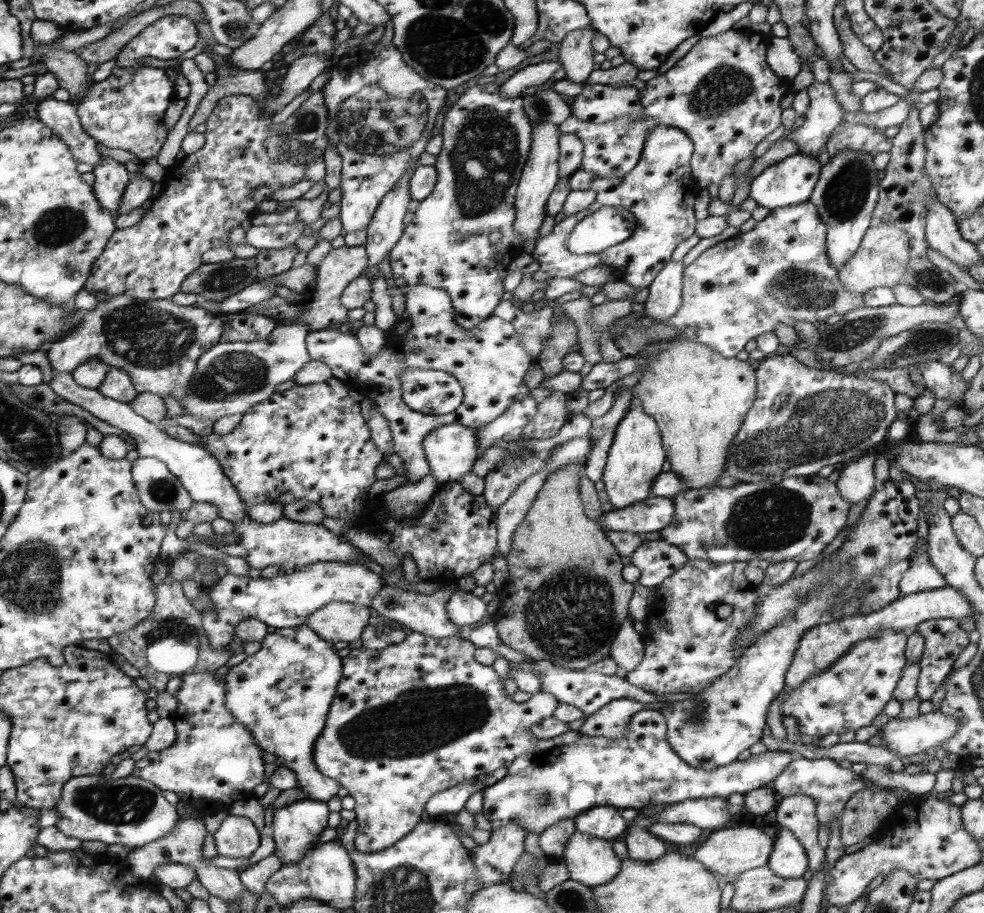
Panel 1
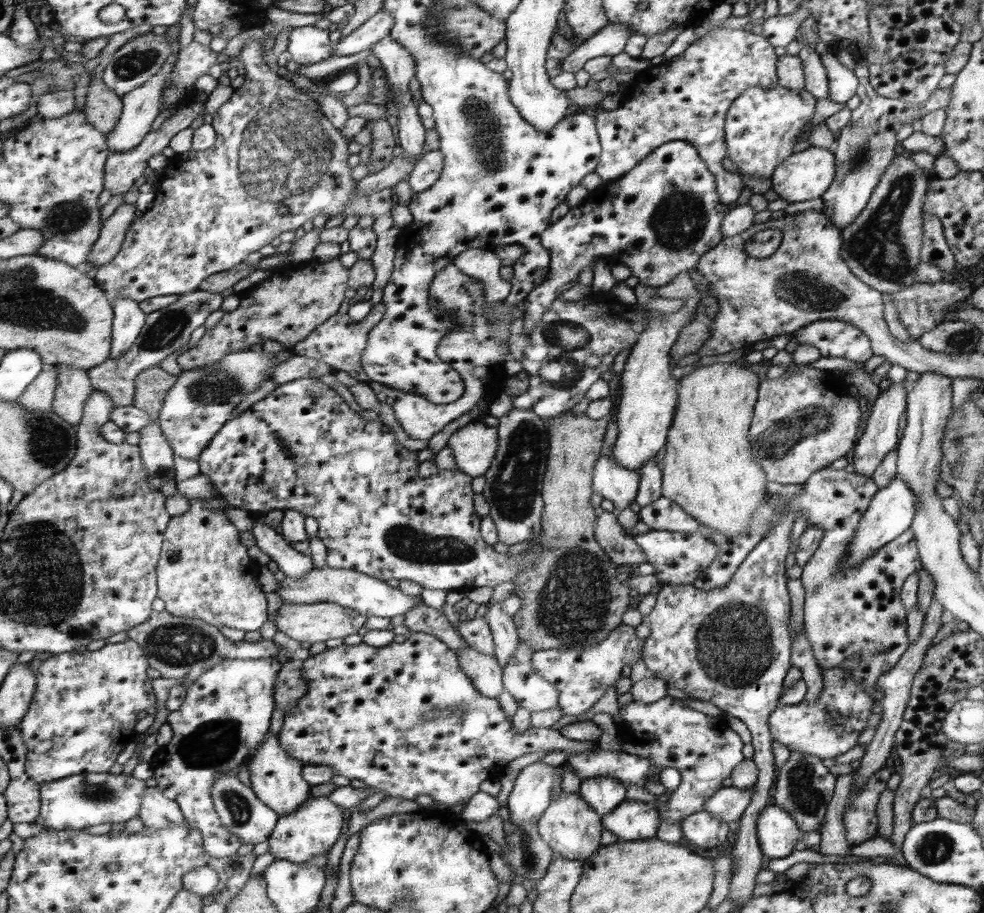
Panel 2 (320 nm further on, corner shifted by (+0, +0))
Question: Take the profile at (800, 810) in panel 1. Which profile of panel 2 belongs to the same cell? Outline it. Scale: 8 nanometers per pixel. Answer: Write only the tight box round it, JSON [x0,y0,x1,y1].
[771,749,837,833]

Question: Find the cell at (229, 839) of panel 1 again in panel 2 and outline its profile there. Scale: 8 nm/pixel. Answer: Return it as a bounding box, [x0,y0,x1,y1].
[212,775,279,844]

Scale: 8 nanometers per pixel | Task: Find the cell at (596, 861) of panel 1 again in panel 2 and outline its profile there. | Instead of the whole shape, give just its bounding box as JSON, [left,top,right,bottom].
[538,792,602,864]

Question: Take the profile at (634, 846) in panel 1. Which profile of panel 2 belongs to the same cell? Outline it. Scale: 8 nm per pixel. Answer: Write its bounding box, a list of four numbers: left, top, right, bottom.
[601,799,659,842]

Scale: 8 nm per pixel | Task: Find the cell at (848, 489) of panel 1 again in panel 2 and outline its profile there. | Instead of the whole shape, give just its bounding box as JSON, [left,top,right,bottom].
[852,382,910,477]

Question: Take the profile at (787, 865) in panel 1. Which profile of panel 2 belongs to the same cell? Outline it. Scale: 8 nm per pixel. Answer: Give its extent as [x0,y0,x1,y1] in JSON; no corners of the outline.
[756,805,804,860]

